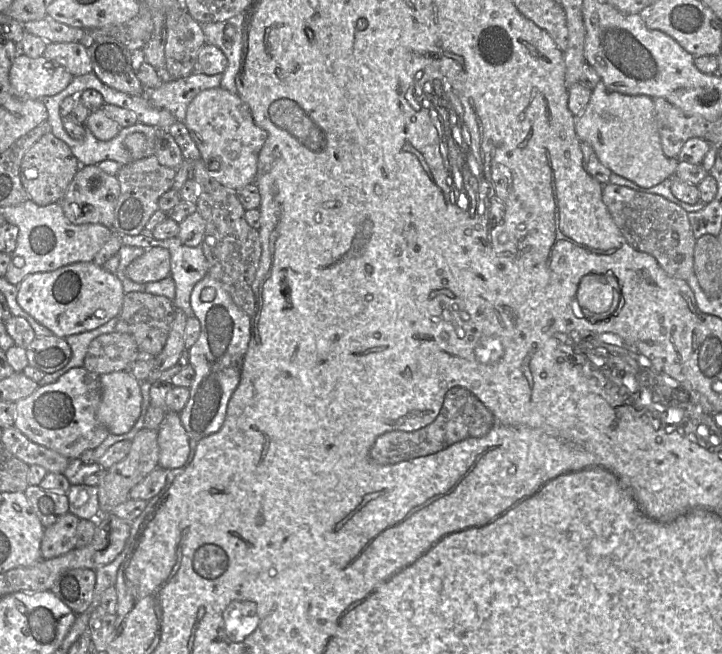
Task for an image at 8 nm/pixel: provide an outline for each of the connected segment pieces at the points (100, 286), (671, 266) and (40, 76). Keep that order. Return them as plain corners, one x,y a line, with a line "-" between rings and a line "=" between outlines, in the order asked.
93,261
76,262
50,272
27,275
17,288
20,307
61,338
94,330
116,318
126,294
117,275
=
606,184
602,188
603,202
628,244
637,251
653,256
671,277
687,281
693,273
693,234
688,213
662,196
637,192
627,187
=
17,55
12,60
9,80
12,94
22,100
54,96
73,80
63,66
43,56
31,58

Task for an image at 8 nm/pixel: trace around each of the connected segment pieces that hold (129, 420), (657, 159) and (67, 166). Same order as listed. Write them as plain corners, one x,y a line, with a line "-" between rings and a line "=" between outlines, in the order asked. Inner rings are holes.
123,370
100,375
100,382
102,394
97,419
112,434
129,432
141,416
140,381
=
601,82
591,91
585,110
576,117
575,131
579,140
593,148
601,163
612,174
623,177
642,189
651,188
674,177
680,162
676,158
666,157
662,151
653,99
613,92
=
52,133
42,136
24,155
20,166
22,185
40,206
61,202
81,165
69,146

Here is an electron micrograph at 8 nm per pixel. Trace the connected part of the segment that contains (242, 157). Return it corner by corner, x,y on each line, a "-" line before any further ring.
220,86
200,92
188,105
184,123
199,149
208,174
212,178
235,190
255,181
259,153
265,143
267,134
255,124
249,107
237,94
232,94

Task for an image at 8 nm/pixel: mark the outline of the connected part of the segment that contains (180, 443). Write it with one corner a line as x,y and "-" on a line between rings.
167,410
157,431
159,445
159,467
181,468
190,456
190,441
179,413

